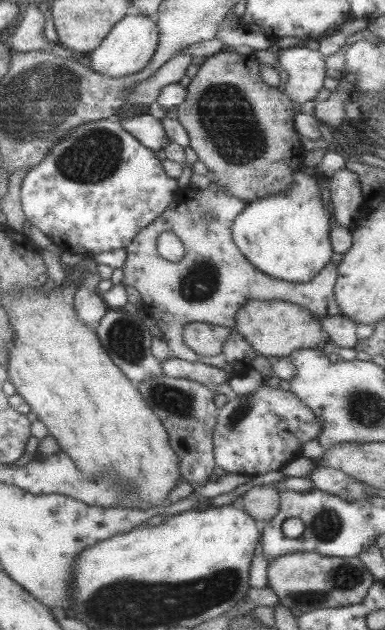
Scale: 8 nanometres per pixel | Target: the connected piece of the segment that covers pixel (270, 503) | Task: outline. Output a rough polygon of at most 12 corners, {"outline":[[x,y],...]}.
{"outline":[[253,486],[241,495],[241,508],[260,525],[275,518],[278,491]]}

